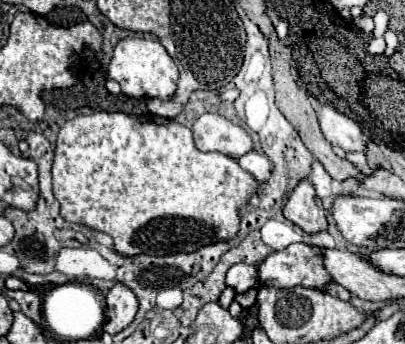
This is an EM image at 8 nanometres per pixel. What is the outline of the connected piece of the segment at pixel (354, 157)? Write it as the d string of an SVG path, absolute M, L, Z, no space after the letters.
M354 151L354 153L346 153L346 159L348 161L352 161L362 173L366 173L366 175L370 175L372 173L372 169L368 167L368 163L366 163L366 157L364 157L364 153L360 153L360 151Z

